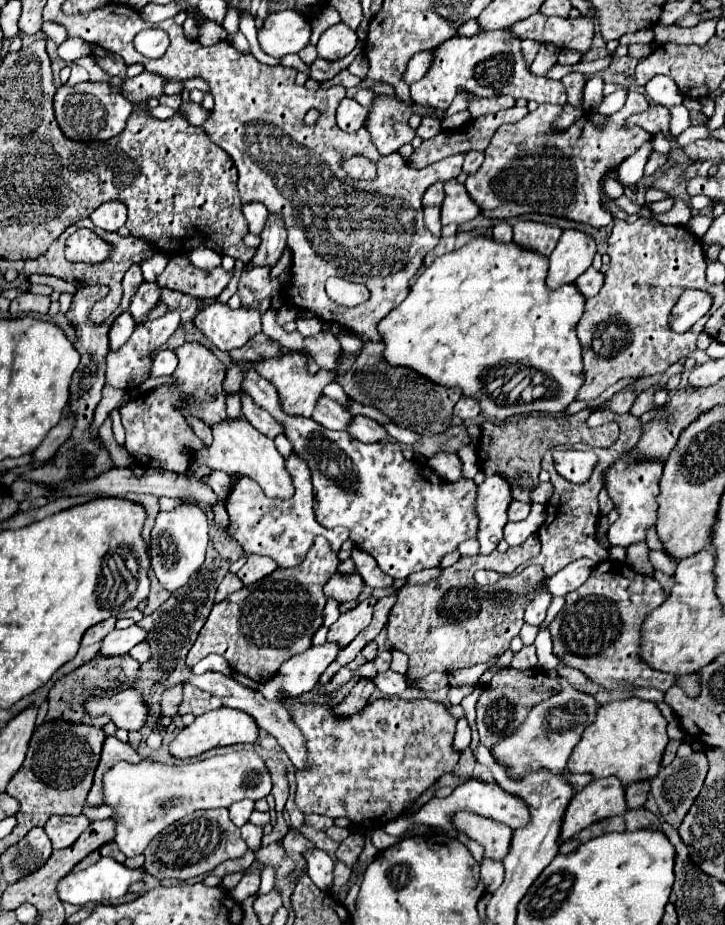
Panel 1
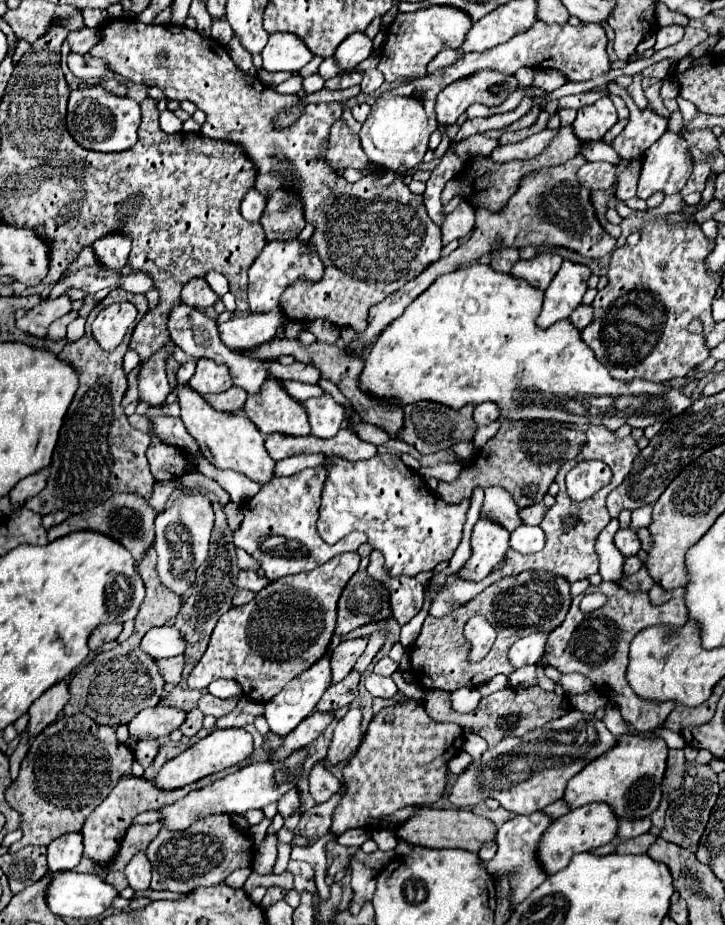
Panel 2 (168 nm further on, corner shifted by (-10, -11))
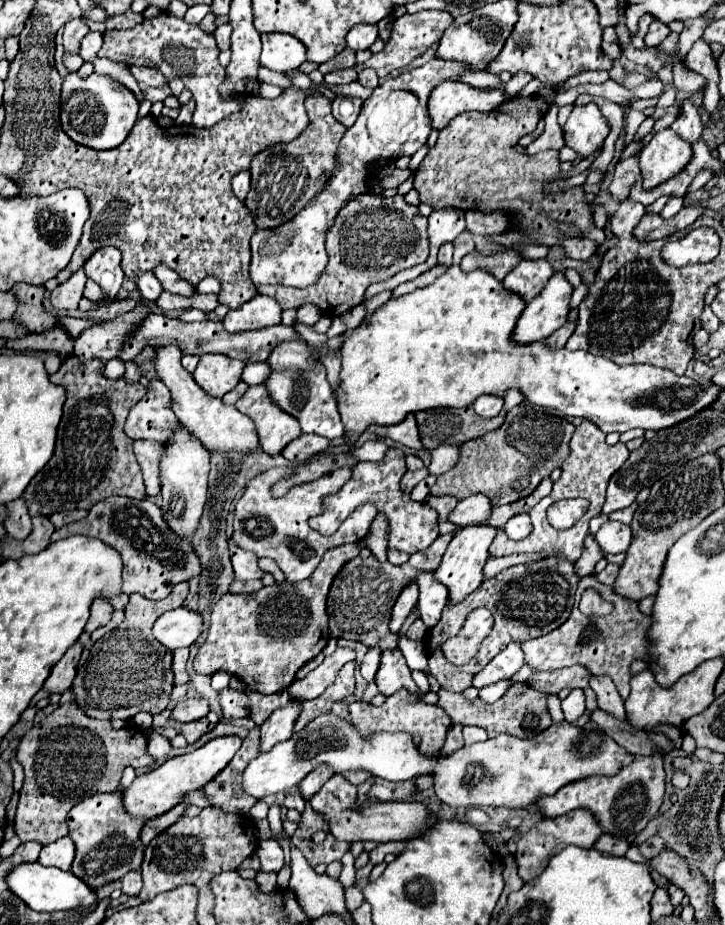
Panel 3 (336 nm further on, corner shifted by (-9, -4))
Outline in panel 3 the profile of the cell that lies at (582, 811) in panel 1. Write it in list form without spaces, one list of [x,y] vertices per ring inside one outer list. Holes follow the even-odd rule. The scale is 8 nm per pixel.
[[[575,809],[573,813],[565,813],[561,817],[555,819],[541,819],[535,827],[531,827],[525,835],[521,835],[519,843],[517,843],[517,867],[519,867],[519,877],[523,881],[533,881],[537,879],[545,869],[547,863],[561,853],[561,849],[565,849],[567,845],[577,845],[583,849],[589,849],[595,845],[595,841],[601,837],[601,825],[597,825],[595,817],[591,817],[589,811],[585,809]]]

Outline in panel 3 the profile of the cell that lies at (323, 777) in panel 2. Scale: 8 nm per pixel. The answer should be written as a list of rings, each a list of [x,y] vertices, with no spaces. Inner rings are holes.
[[[333,775],[321,791],[311,799],[311,807],[315,813],[323,815],[329,823],[329,833],[341,841],[407,841],[425,833],[423,825],[429,817],[429,809],[423,803],[369,803],[365,807],[357,805],[357,787],[351,785],[345,777]]]

